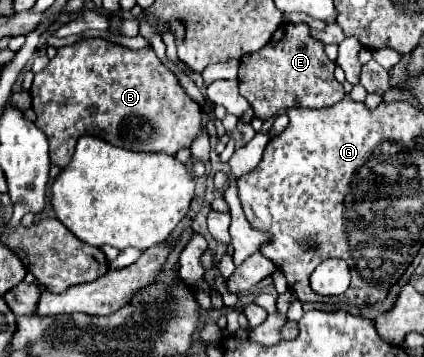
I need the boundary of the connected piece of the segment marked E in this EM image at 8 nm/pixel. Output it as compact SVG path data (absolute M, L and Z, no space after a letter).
M285 22L285 24L281 24L275 30L271 42L263 50L253 52L253 54L247 54L247 56L241 58L241 66L239 66L239 92L251 104L255 116L261 118L261 120L269 120L279 110L293 108L293 106L301 106L301 108L333 106L335 102L339 102L339 100L345 98L345 90L333 78L333 70L335 70L335 64L325 56L323 42L311 38L309 26L307 24L291 24L291 22Z

